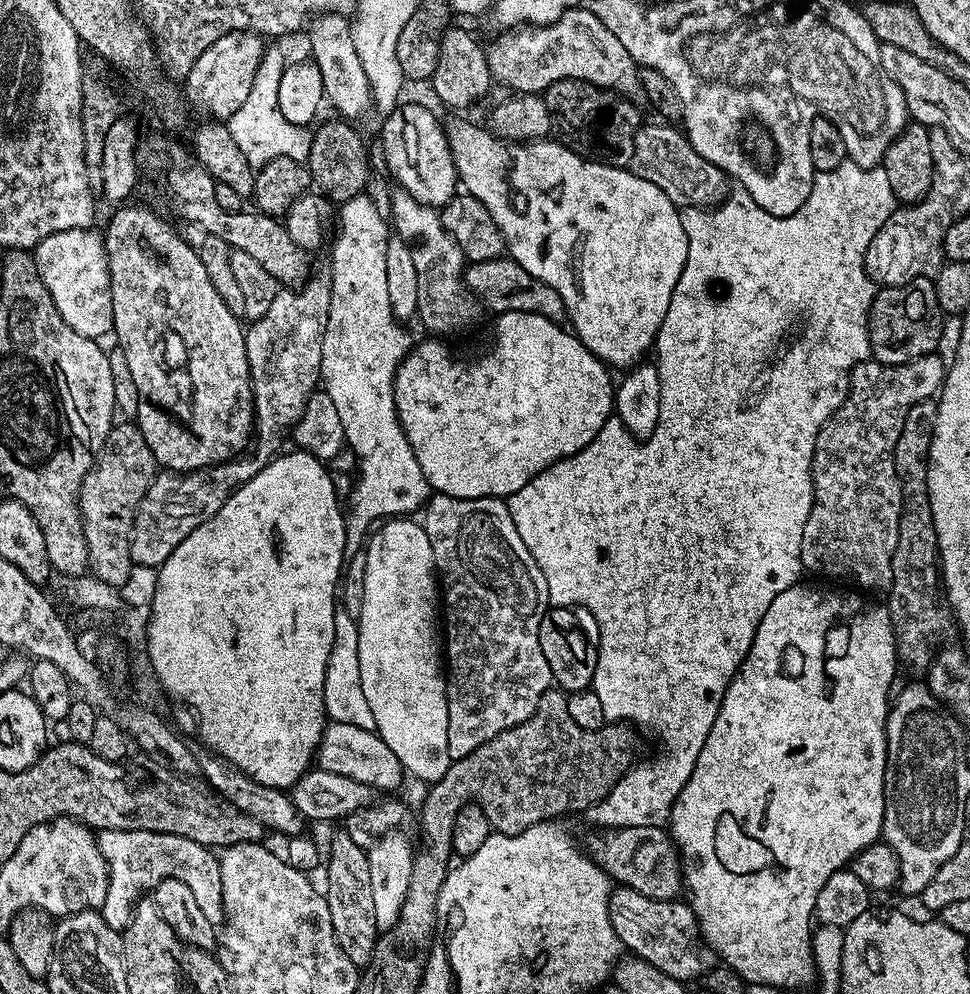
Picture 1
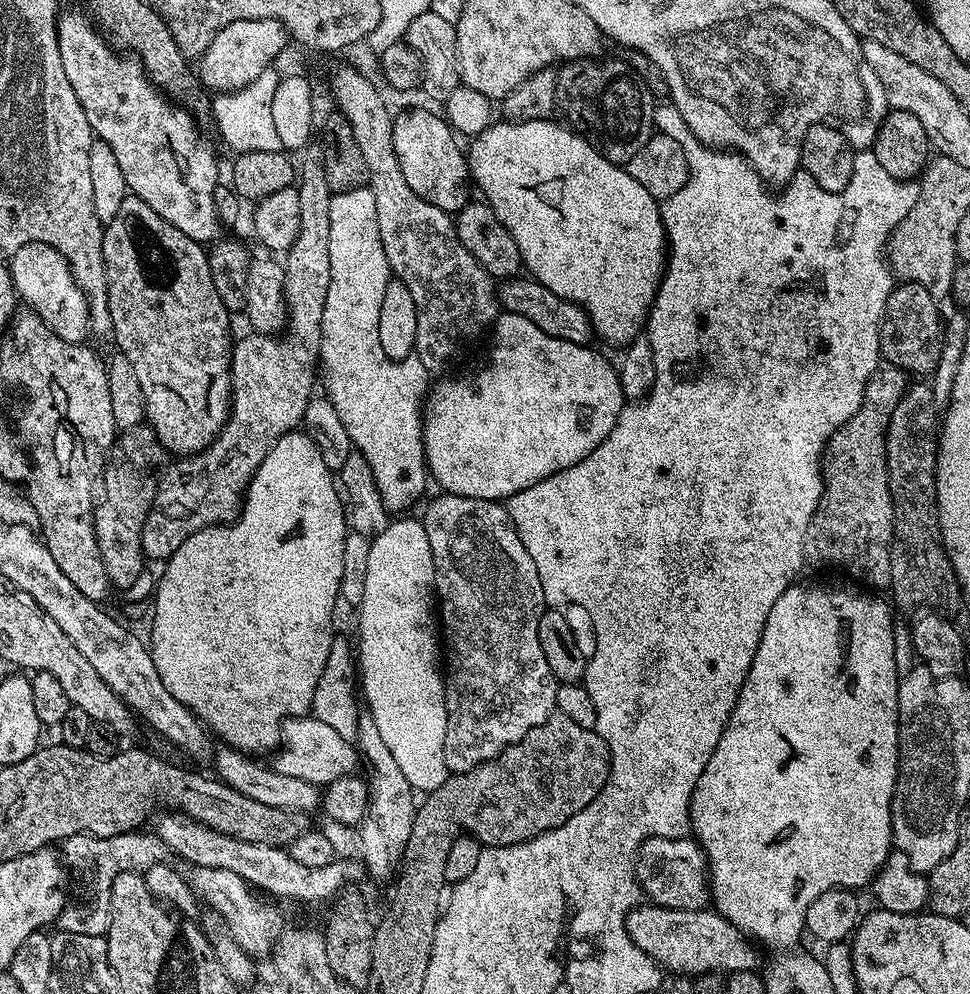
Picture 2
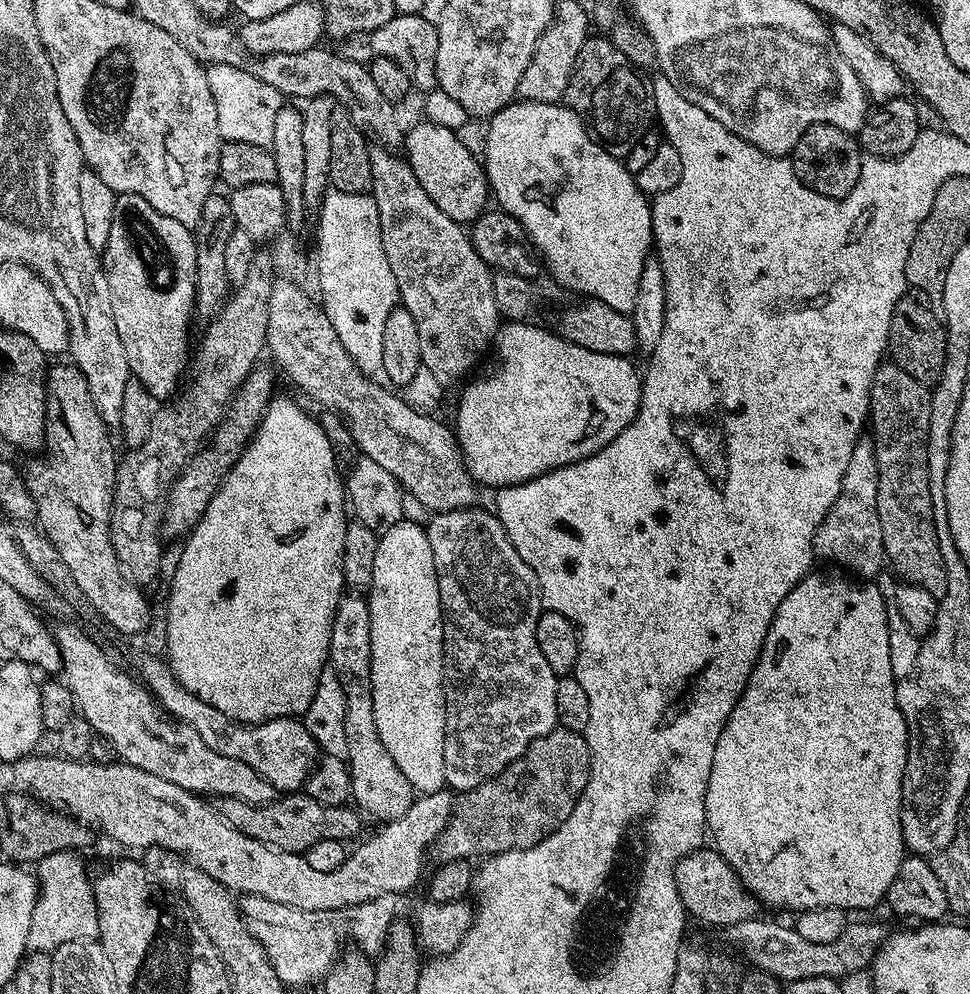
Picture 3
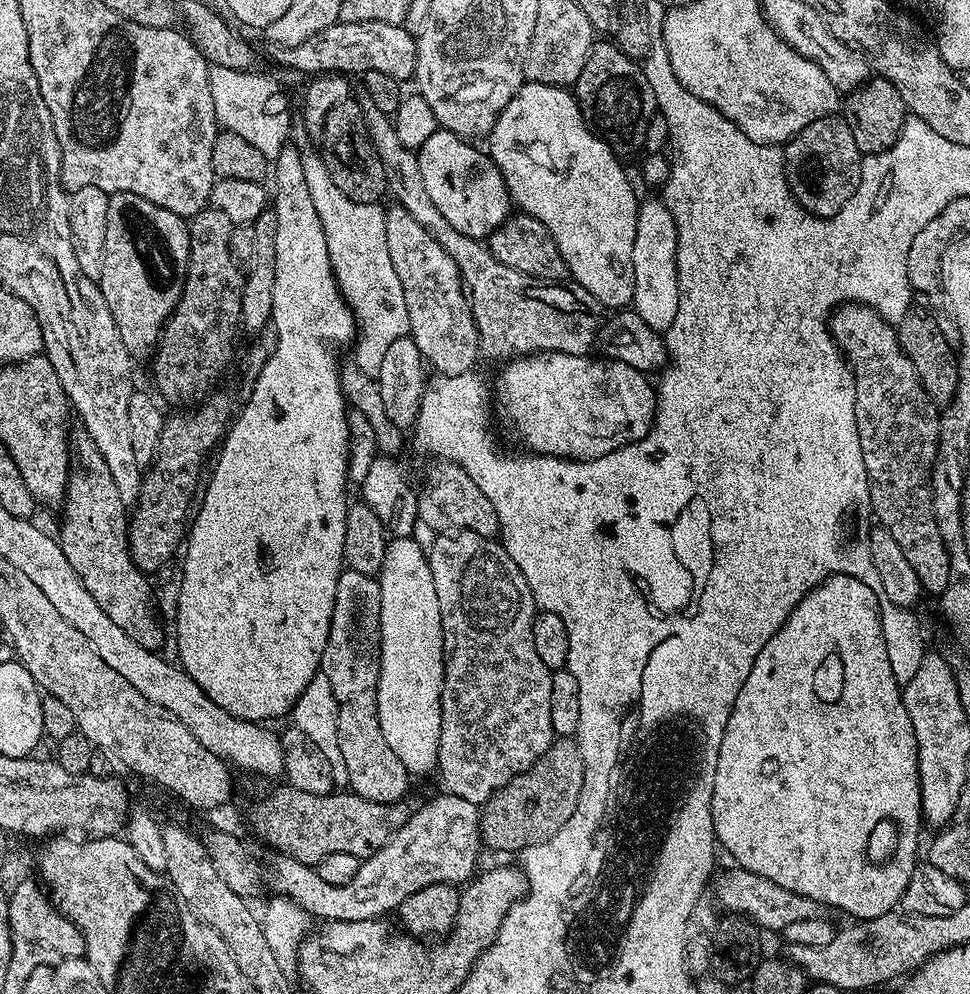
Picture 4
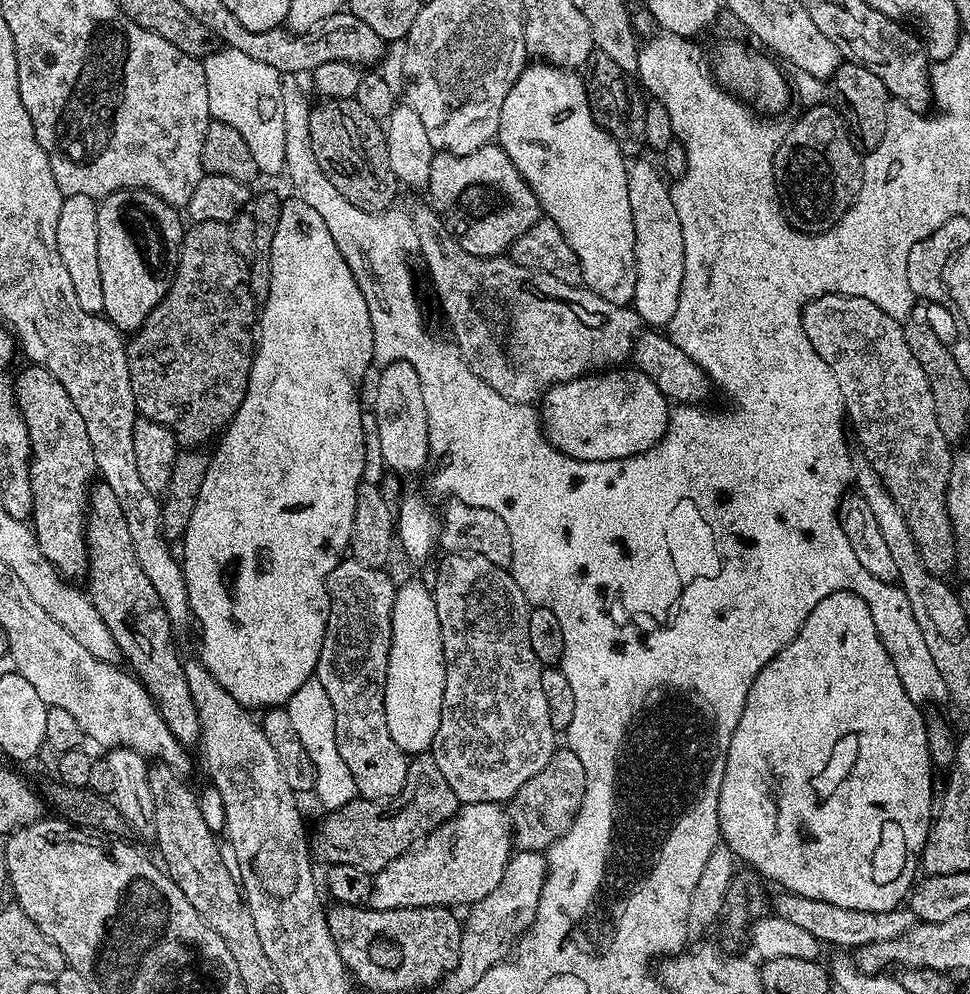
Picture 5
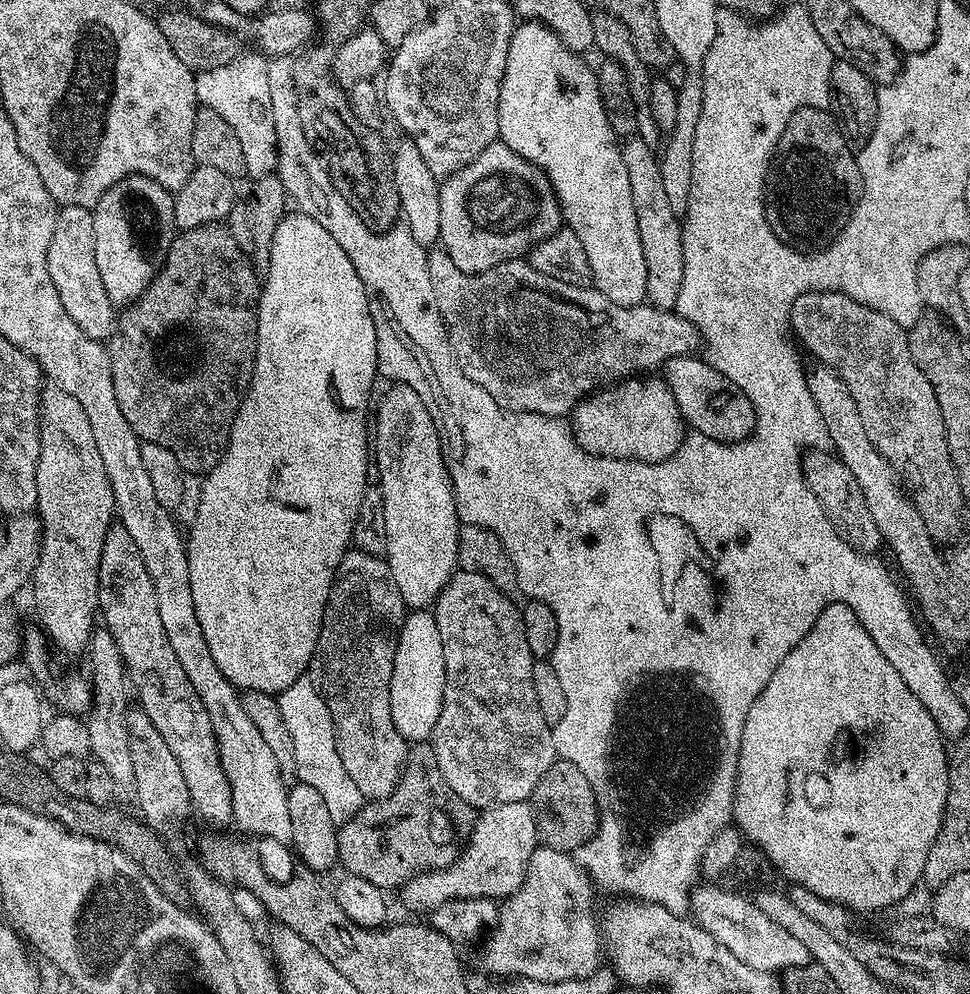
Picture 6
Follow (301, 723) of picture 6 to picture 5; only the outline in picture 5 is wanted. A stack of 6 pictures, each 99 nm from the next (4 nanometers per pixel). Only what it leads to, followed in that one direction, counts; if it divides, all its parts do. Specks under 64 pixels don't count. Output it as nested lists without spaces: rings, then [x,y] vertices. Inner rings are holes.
[[[315,678],[302,682],[302,686],[294,690],[286,707],[290,714],[290,723],[298,734],[298,742],[302,742],[302,750],[306,750],[308,761],[312,763],[316,775],[314,796],[320,799],[324,810],[341,808],[357,799],[354,774],[350,774],[350,766],[346,766],[342,753],[338,750],[338,738],[334,734],[334,702],[330,702],[322,682]]]

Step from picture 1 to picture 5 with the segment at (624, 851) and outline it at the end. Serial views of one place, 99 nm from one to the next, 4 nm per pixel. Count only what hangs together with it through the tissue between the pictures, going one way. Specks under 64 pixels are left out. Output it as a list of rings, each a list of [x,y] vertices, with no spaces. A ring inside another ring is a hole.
[[[781,891],[779,895],[774,908],[775,915],[786,918],[786,922],[794,922],[794,926],[799,926],[802,930],[810,930],[810,934],[814,934],[821,945],[833,944],[836,950],[855,950],[868,946],[870,942],[890,942],[890,938],[906,934],[918,923],[916,915],[907,906],[881,912],[846,910],[830,902],[818,902],[818,898],[802,898],[793,892]]]

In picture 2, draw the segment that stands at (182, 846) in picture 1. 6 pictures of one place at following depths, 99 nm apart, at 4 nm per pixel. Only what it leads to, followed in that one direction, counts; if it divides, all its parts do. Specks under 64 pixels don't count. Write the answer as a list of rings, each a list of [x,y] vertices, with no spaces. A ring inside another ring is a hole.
[[[144,830],[127,832],[121,836],[92,836],[89,832],[74,834],[66,838],[59,845],[58,851],[63,863],[69,869],[80,872],[80,880],[84,883],[84,904],[69,903],[60,911],[58,919],[59,931],[69,932],[70,934],[90,934],[91,936],[107,937],[110,918],[112,917],[112,883],[118,874],[123,872],[145,873],[150,866],[165,863],[169,859],[170,849],[159,840],[155,834],[144,833]],[[192,866],[187,869],[186,879],[201,901],[209,909],[217,912],[226,922],[230,934],[254,958],[264,958],[271,953],[275,943],[283,935],[286,925],[278,909],[267,899],[259,900],[251,884],[247,884],[231,870],[214,870],[210,866]]]

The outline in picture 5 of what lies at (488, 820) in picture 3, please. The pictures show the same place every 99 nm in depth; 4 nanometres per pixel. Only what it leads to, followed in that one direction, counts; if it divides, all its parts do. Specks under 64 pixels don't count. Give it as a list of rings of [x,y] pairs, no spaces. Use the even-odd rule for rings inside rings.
[[[566,746],[557,747],[548,765],[538,770],[538,774],[534,774],[534,778],[530,778],[530,782],[526,782],[526,786],[507,801],[508,824],[512,827],[515,847],[522,852],[547,853],[549,846],[570,830],[582,806],[587,781],[586,770],[582,770],[578,754]]]

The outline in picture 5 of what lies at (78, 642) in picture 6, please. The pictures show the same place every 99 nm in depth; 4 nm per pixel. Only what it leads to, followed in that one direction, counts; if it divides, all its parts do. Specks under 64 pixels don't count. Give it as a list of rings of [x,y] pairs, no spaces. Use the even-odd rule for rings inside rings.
[[[32,364],[21,374],[17,380],[14,380],[14,391],[16,393],[16,401],[20,407],[22,418],[26,422],[26,430],[30,434],[30,446],[32,447],[32,461],[30,462],[30,490],[34,490],[34,510],[30,517],[30,527],[36,534],[36,541],[42,550],[42,554],[53,566],[60,571],[61,576],[69,582],[76,582],[87,577],[88,574],[88,544],[84,540],[84,530],[88,527],[88,494],[92,490],[94,481],[97,479],[96,459],[94,458],[94,446],[90,446],[90,434],[86,434],[86,422],[82,422],[82,414],[78,414],[78,406],[74,406],[74,402],[70,402],[70,394],[66,394],[66,386],[62,386],[62,382],[58,382],[58,378],[54,378],[54,374],[50,374],[50,370],[46,370],[40,364]]]

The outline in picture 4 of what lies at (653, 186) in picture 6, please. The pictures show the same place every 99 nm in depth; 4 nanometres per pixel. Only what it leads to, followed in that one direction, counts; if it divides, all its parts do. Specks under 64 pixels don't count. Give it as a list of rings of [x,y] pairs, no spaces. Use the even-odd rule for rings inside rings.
[[[644,199],[637,205],[633,249],[634,294],[631,307],[651,329],[664,334],[678,312],[677,227],[663,199]]]

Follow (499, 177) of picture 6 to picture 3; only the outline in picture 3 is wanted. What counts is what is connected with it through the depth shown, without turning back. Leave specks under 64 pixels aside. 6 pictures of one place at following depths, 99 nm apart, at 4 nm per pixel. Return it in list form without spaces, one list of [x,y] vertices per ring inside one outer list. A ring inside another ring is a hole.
[[[431,122],[423,123],[407,129],[402,145],[403,159],[412,167],[414,178],[418,178],[422,190],[430,194],[434,206],[438,206],[442,214],[462,226],[471,225],[490,204],[488,175],[484,173],[481,157],[477,153],[475,156],[455,131]]]

